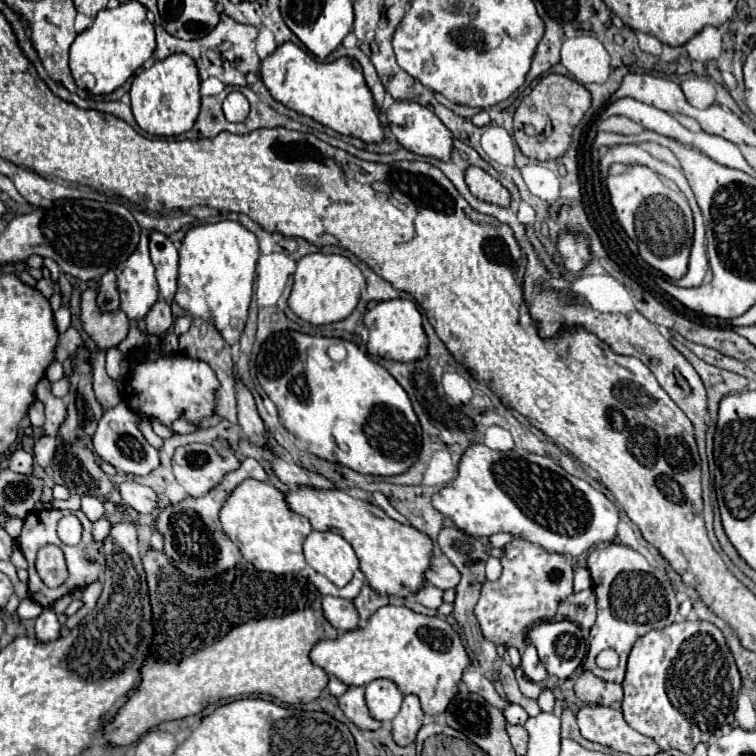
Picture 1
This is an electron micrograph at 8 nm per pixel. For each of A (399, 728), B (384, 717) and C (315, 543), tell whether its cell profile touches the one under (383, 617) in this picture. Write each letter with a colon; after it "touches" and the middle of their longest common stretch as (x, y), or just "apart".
A: touches (419, 701)
B: touches (390, 680)
C: apart

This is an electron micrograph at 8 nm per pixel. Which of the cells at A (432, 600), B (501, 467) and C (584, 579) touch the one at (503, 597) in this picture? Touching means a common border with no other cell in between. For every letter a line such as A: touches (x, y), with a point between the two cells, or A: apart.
A: apart
B: touches (542, 547)
C: touches (573, 578)

